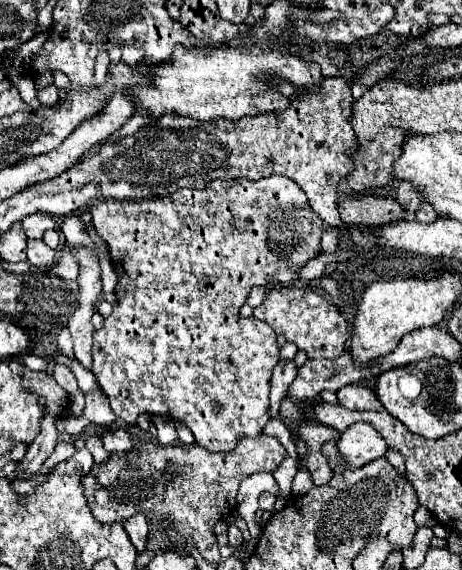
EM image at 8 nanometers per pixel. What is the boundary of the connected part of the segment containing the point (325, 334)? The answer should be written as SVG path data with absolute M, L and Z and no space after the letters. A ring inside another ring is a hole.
M300 287L300 289L270 289L266 291L266 299L260 307L254 309L254 317L272 325L272 329L278 335L284 335L286 341L294 343L300 351L308 355L308 359L336 359L342 355L350 331L348 331L348 321L326 295L320 295L312 291L310 287Z

